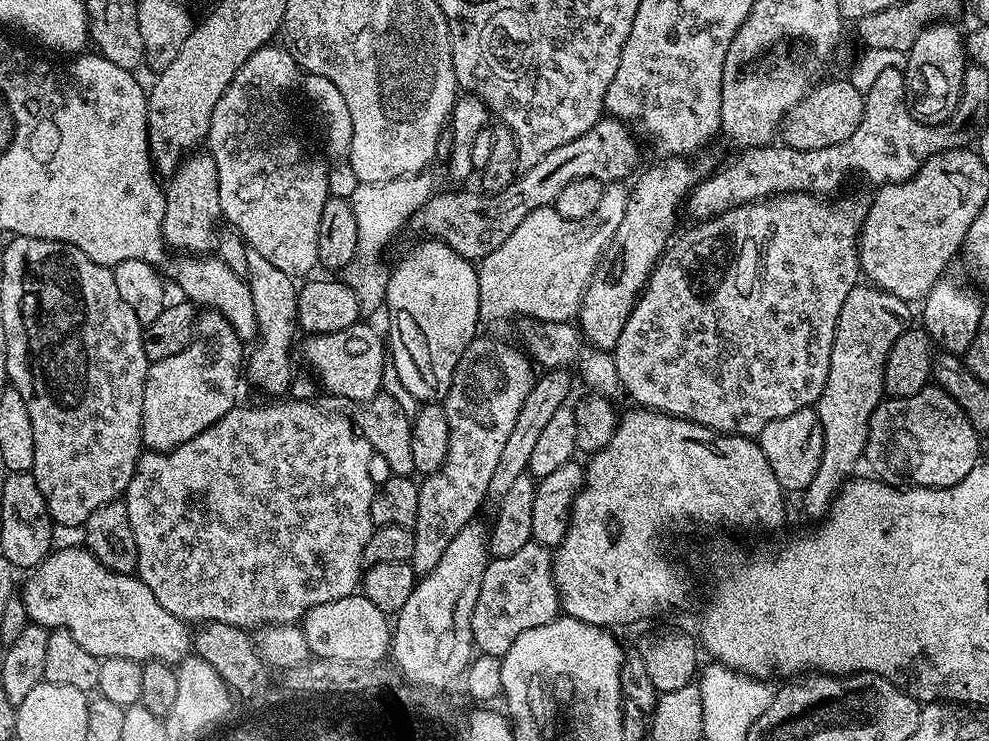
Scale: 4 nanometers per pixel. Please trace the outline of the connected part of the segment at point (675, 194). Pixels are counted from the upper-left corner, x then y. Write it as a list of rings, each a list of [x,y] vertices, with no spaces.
[[[669,156],[655,162],[657,164],[650,165],[648,169],[645,167],[635,177],[636,189],[633,187],[628,193],[628,205],[622,223],[618,225],[618,230],[614,230],[614,238],[610,238],[582,294],[578,327],[580,335],[591,347],[605,350],[616,347],[618,334],[622,334],[622,326],[626,326],[656,261],[664,255],[664,249],[677,231],[676,207],[679,204],[681,207],[687,201],[689,192],[702,179],[702,172],[692,168],[691,159]]]

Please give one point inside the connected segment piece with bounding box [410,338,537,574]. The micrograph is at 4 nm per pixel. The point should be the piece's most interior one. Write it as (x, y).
(491, 381)

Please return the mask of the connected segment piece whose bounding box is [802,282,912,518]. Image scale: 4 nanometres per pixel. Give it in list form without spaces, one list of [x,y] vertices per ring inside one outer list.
[[[857,282],[854,290],[846,294],[846,302],[842,302],[842,314],[838,314],[838,326],[834,334],[834,350],[830,354],[830,374],[826,378],[826,386],[819,400],[814,405],[822,426],[822,460],[818,462],[814,478],[810,478],[810,486],[802,493],[804,512],[808,516],[823,518],[840,487],[855,473],[852,471],[855,470],[856,463],[861,463],[868,437],[868,423],[874,410],[886,396],[884,363],[894,342],[898,342],[900,335],[910,327],[911,320],[908,319],[911,318],[912,312],[908,308],[911,308],[909,301],[884,292],[867,282]]]

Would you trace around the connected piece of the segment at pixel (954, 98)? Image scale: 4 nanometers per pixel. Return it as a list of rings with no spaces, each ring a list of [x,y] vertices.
[[[933,22],[916,36],[914,46],[906,54],[903,66],[904,94],[908,98],[908,108],[915,120],[923,124],[943,124],[955,113],[960,104],[960,93],[964,91],[964,69],[966,67],[966,44],[962,32],[952,22]]]

